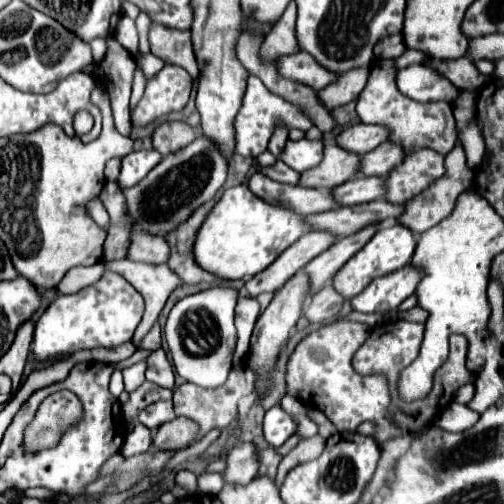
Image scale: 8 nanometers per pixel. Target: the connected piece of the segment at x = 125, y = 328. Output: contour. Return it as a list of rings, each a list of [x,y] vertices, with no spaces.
[[[105,272],[95,284],[79,290],[77,294],[59,294],[39,316],[33,336],[33,354],[39,364],[49,364],[61,356],[69,356],[83,348],[115,348],[131,340],[141,316],[143,296],[119,274]]]

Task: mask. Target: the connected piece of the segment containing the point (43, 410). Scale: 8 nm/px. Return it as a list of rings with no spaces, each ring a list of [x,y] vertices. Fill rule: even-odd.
[[[61,390],[47,396],[35,412],[35,420],[31,420],[23,434],[23,448],[27,448],[27,452],[55,448],[55,444],[59,444],[59,436],[63,436],[71,424],[79,424],[81,416],[83,408],[73,392]]]

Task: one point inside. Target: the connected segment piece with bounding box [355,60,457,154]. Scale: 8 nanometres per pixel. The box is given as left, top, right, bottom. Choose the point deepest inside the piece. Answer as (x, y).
(415, 125)

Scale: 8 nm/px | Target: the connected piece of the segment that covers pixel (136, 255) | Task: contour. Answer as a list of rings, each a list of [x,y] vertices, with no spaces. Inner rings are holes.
[[[135,232],[135,236],[131,236],[127,258],[137,262],[161,264],[169,258],[169,246],[161,236],[139,236],[139,232]]]

